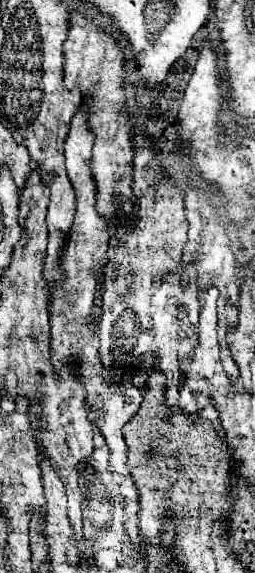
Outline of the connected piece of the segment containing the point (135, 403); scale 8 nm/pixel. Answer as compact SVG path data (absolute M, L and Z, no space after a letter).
M80 108L76 112L76 116L72 118L72 126L70 126L70 134L68 140L64 144L64 154L66 154L66 170L70 176L70 182L76 190L76 218L70 230L70 236L66 240L66 248L64 248L64 272L66 278L64 282L60 282L56 286L56 290L52 292L52 306L50 306L50 342L52 342L52 364L54 370L58 374L58 370L62 368L62 364L66 360L74 360L76 362L76 374L84 383L86 388L86 408L90 410L90 420L98 426L106 446L110 452L110 456L118 456L118 458L126 458L126 444L124 444L124 434L122 428L124 424L138 412L140 402L142 402L142 392L138 388L134 388L132 384L128 386L128 380L122 380L120 384L110 380L112 370L104 368L98 356L98 332L90 326L92 320L94 300L96 292L98 292L98 282L100 282L100 274L108 262L108 228L106 222L102 222L102 218L96 212L96 186L92 180L88 166L90 154L92 154L92 142L94 142L94 134L88 130L86 124L88 114Z

